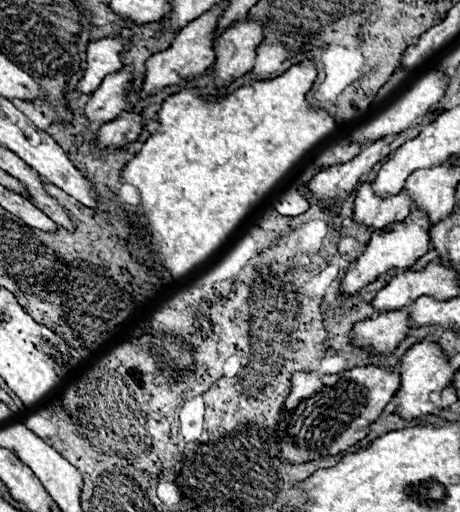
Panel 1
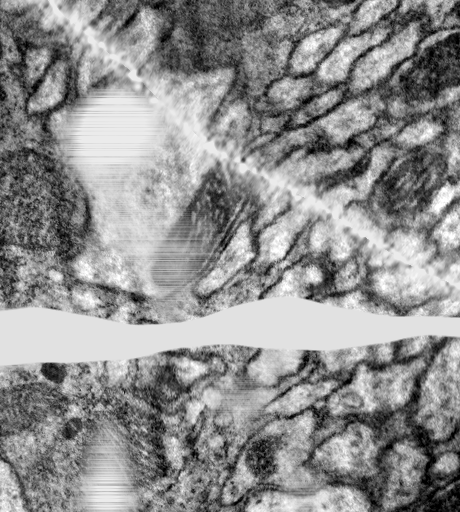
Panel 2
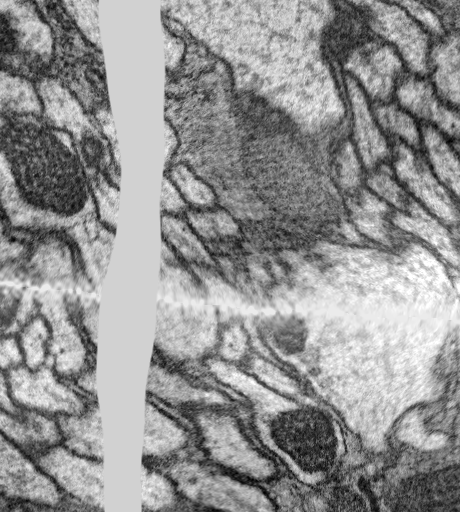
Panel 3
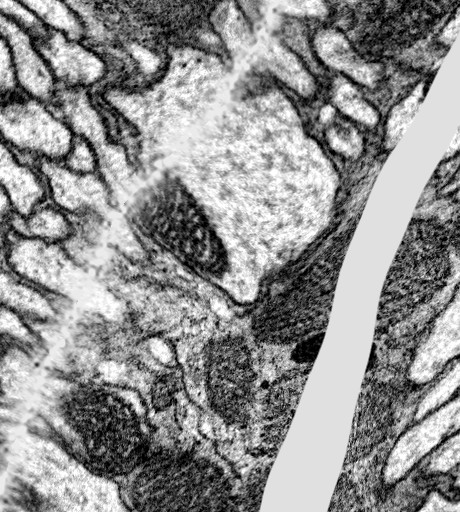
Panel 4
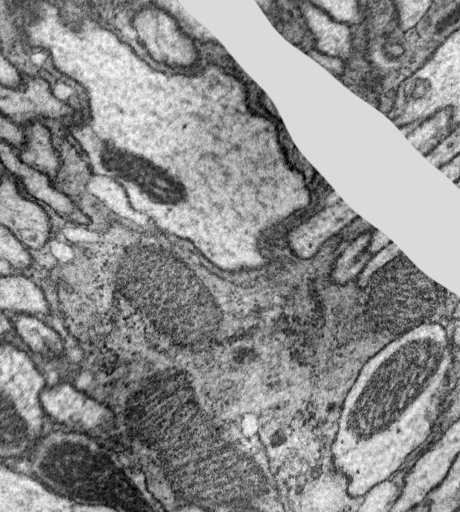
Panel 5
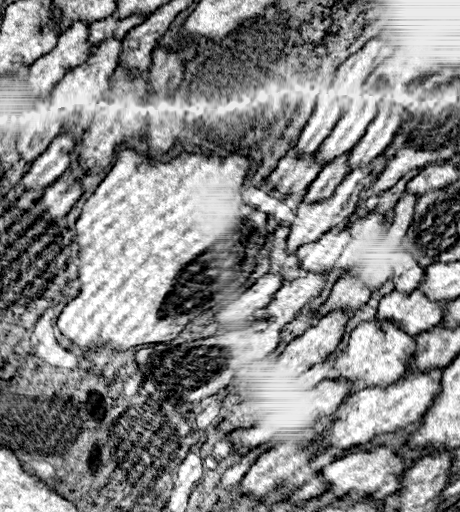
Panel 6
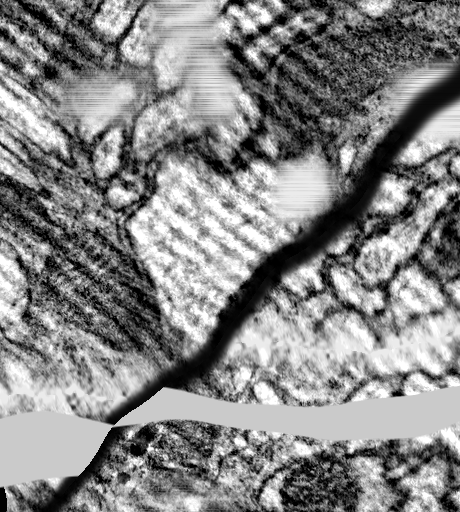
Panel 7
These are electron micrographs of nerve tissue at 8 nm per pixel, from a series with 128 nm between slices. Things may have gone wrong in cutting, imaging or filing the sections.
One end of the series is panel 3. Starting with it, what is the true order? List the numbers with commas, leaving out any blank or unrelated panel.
3, 6, 2, 7, 4, 1, 5

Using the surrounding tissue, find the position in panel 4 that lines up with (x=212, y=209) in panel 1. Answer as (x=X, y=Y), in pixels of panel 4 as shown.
(x=206, y=173)

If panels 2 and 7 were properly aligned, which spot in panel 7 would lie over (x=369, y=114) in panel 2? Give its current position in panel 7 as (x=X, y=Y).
(x=400, y=167)

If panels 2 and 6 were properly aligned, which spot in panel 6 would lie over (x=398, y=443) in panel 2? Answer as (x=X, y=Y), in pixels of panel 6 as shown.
(x=438, y=441)

